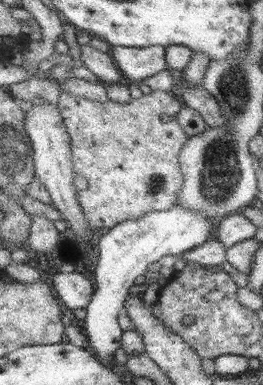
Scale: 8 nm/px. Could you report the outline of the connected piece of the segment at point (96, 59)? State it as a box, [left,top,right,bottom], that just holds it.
[80,42,127,85]

